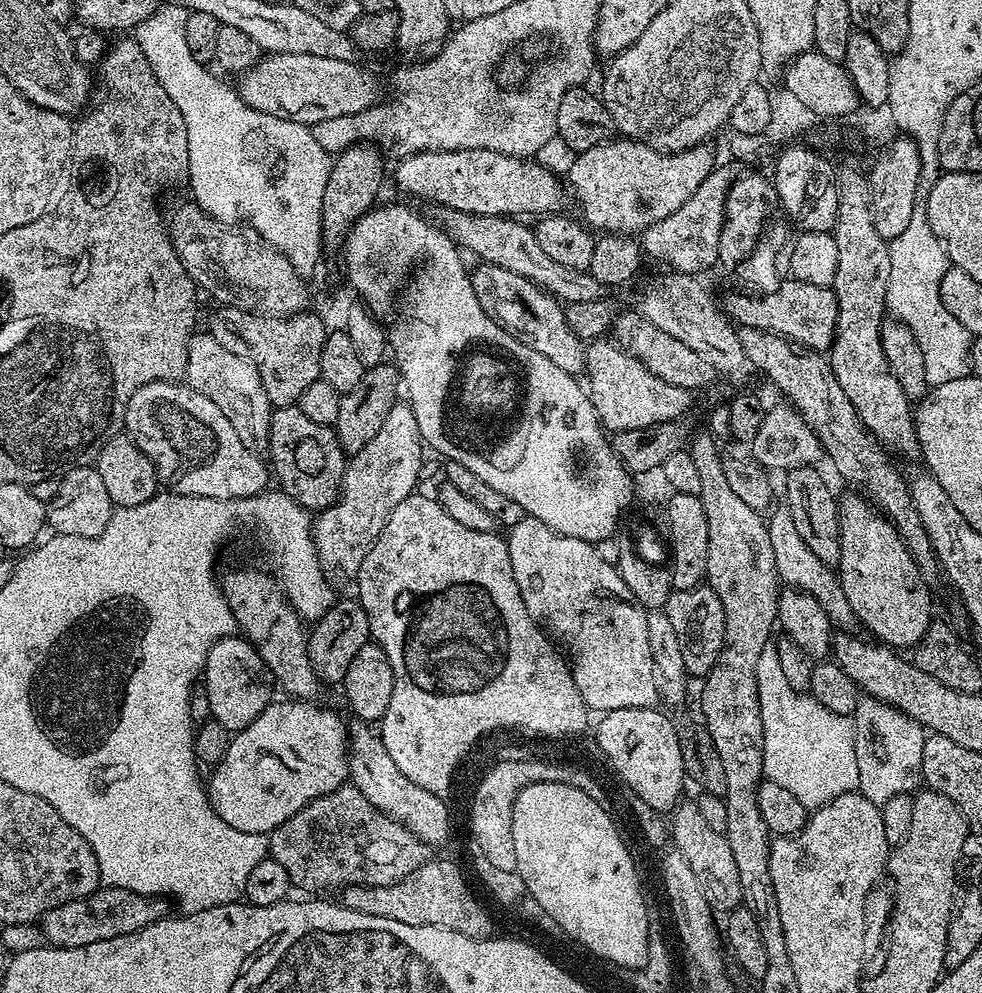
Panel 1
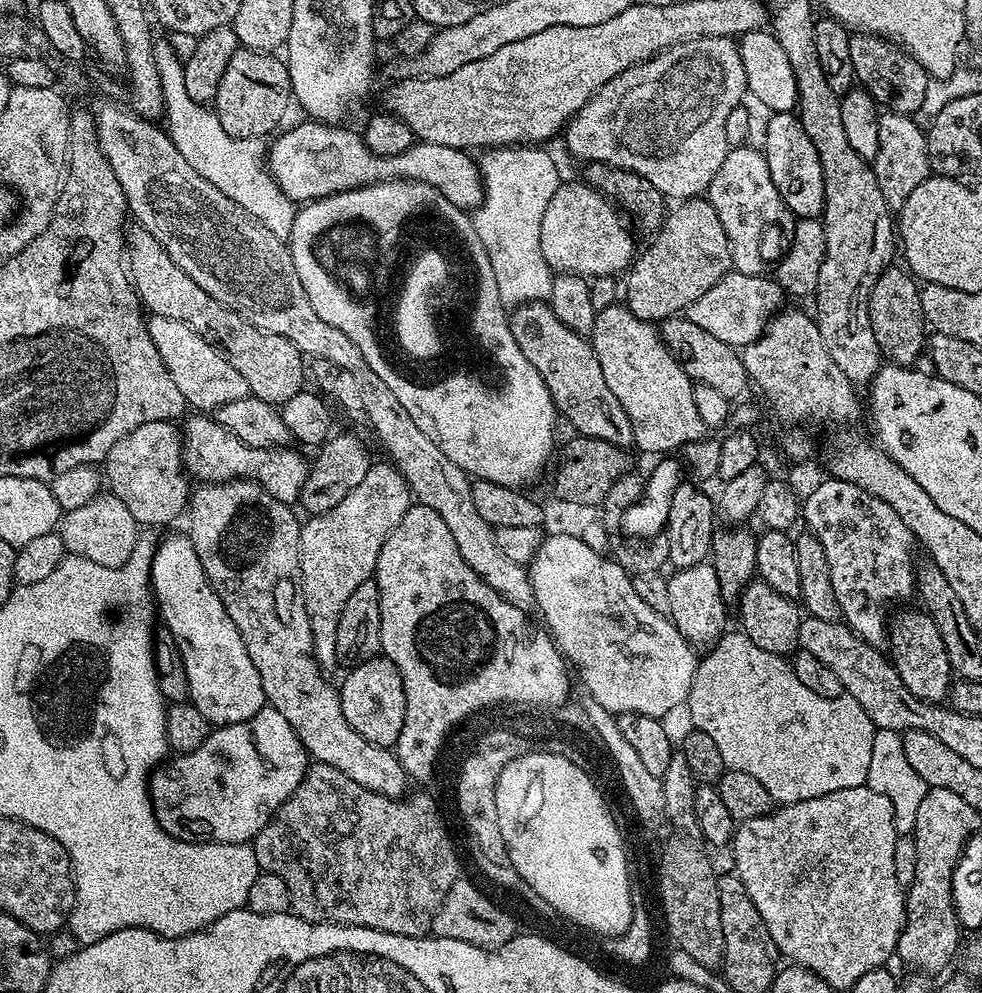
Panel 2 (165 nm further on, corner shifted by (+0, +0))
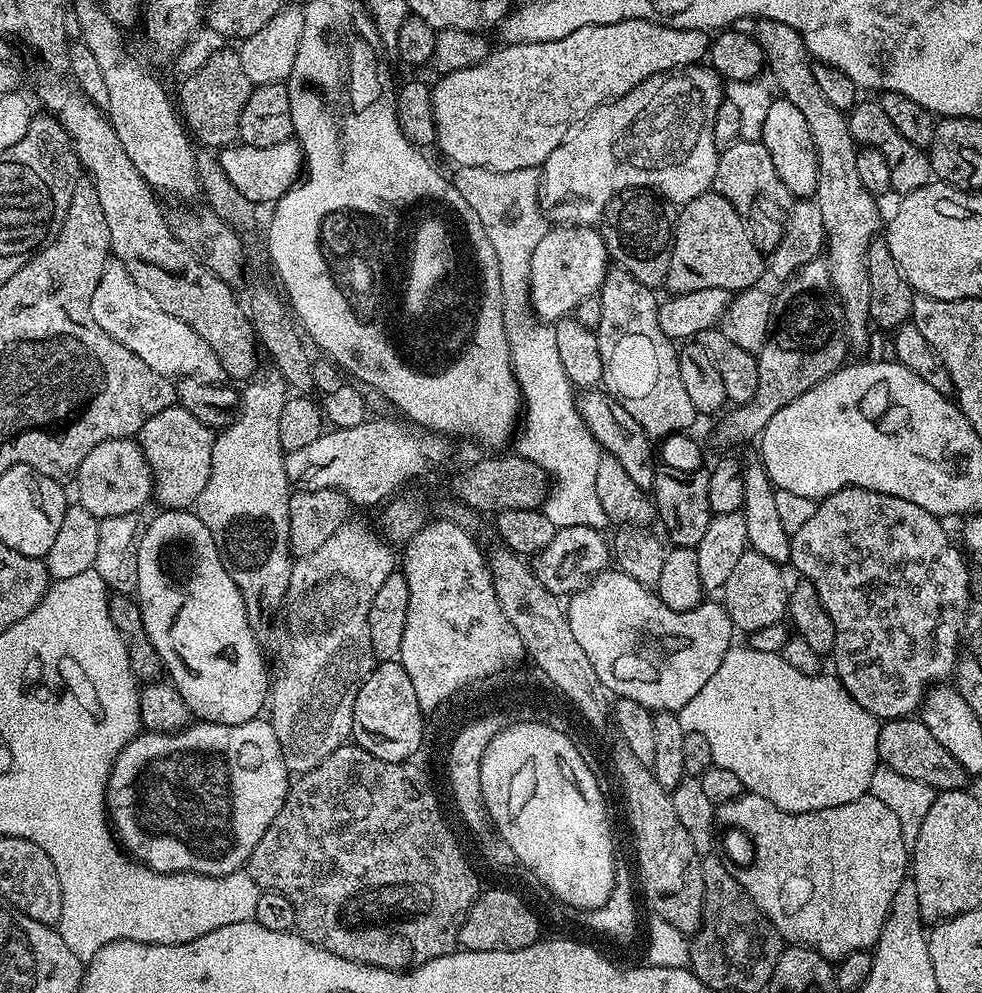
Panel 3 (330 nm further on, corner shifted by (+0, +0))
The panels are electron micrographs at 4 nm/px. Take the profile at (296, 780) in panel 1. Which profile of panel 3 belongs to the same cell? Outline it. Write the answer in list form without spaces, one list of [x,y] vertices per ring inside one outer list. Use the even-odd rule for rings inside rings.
[[[257,718],[241,724],[205,724],[193,722],[181,732],[141,731],[118,754],[114,766],[108,775],[108,785],[104,791],[104,806],[108,810],[108,823],[123,851],[138,864],[152,868],[156,872],[193,872],[199,876],[225,876],[231,872],[239,872],[245,867],[262,834],[266,834],[266,826],[274,822],[274,814],[282,810],[282,802],[290,787],[290,773],[286,762],[282,762],[282,746],[278,746],[278,738],[274,734],[267,719]]]

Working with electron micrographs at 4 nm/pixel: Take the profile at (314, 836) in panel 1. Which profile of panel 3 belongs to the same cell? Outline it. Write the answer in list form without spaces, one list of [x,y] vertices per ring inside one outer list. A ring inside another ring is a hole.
[[[345,742],[341,748],[334,750],[314,770],[303,773],[300,780],[291,785],[282,802],[282,810],[274,814],[274,822],[266,826],[266,834],[258,841],[258,846],[250,854],[246,871],[250,878],[262,890],[286,894],[290,906],[294,906],[296,928],[299,935],[319,948],[330,950],[347,960],[359,964],[369,964],[379,968],[407,970],[419,968],[434,958],[442,958],[457,947],[456,935],[464,916],[482,891],[482,886],[472,880],[472,872],[468,872],[468,864],[460,860],[460,852],[456,852],[456,844],[448,840],[448,832],[444,832],[444,824],[440,824],[440,816],[436,816],[436,804],[432,804],[432,796],[428,796],[428,788],[424,788],[424,780],[420,780],[420,772],[412,772],[412,768],[398,768],[398,762],[386,762],[382,758],[374,758],[365,748],[355,742]]]

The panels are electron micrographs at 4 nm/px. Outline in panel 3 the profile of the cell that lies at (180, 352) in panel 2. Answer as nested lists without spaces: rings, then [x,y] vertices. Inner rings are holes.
[[[115,258],[109,259],[108,265],[102,270],[102,278],[98,278],[98,286],[94,286],[94,294],[90,298],[90,314],[94,314],[94,322],[98,322],[98,326],[102,326],[102,330],[106,330],[110,338],[114,338],[114,342],[122,342],[126,350],[138,354],[138,358],[142,358],[142,362],[146,362],[150,370],[158,370],[158,374],[169,378],[193,376],[203,380],[205,384],[218,384],[225,379],[222,364],[218,362],[218,356],[214,354],[214,350],[210,350],[206,340],[194,334],[194,330],[190,330],[186,322],[174,318],[174,314],[166,314],[157,308],[134,282],[134,278],[130,278],[126,266]]]

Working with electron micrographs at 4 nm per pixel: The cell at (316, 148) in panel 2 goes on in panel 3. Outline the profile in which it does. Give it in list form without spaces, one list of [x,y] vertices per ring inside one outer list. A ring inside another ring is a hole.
[[[295,139],[278,142],[274,146],[250,146],[236,142],[219,149],[218,157],[222,170],[238,193],[255,206],[271,205],[280,200],[301,179],[304,166],[304,153]]]

